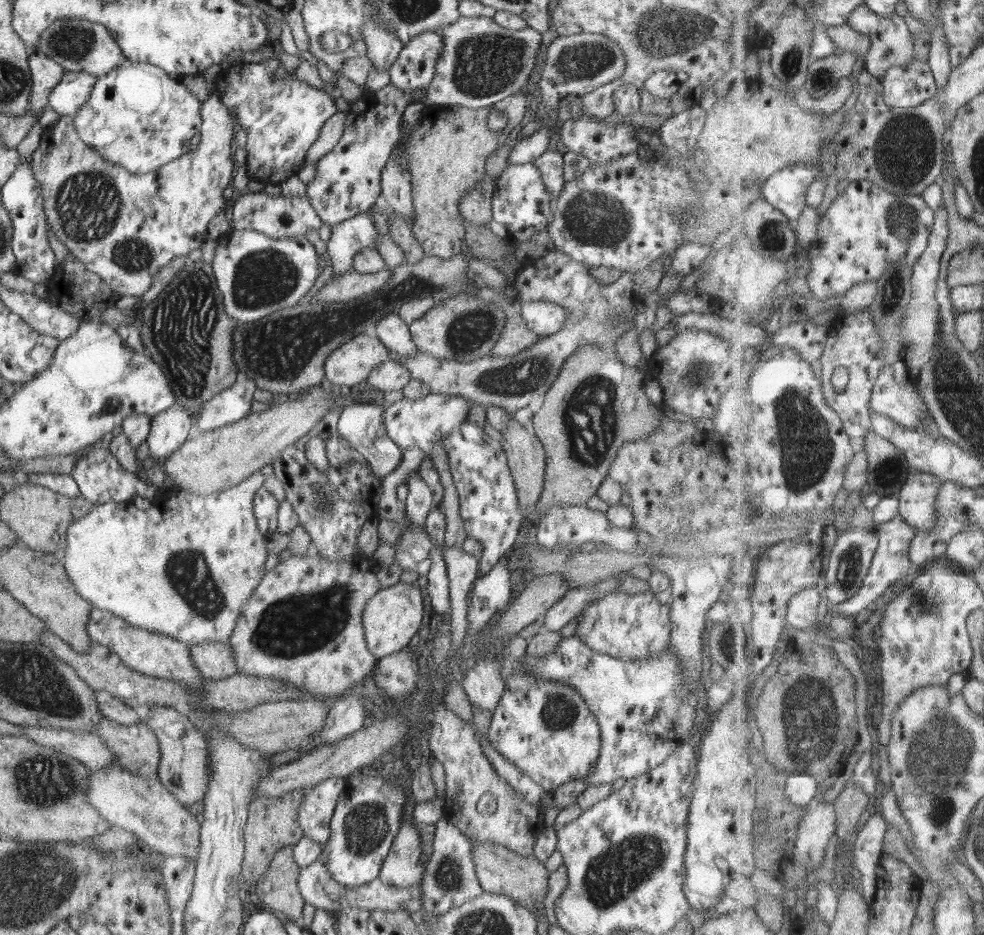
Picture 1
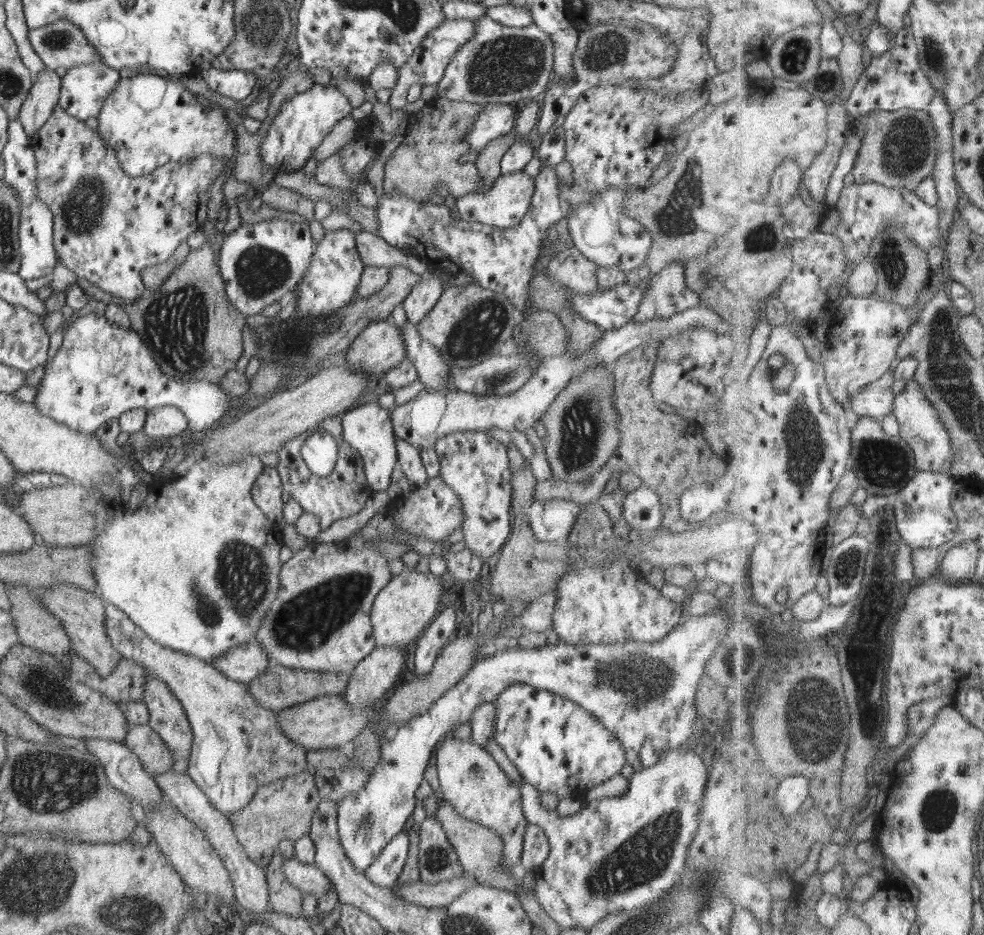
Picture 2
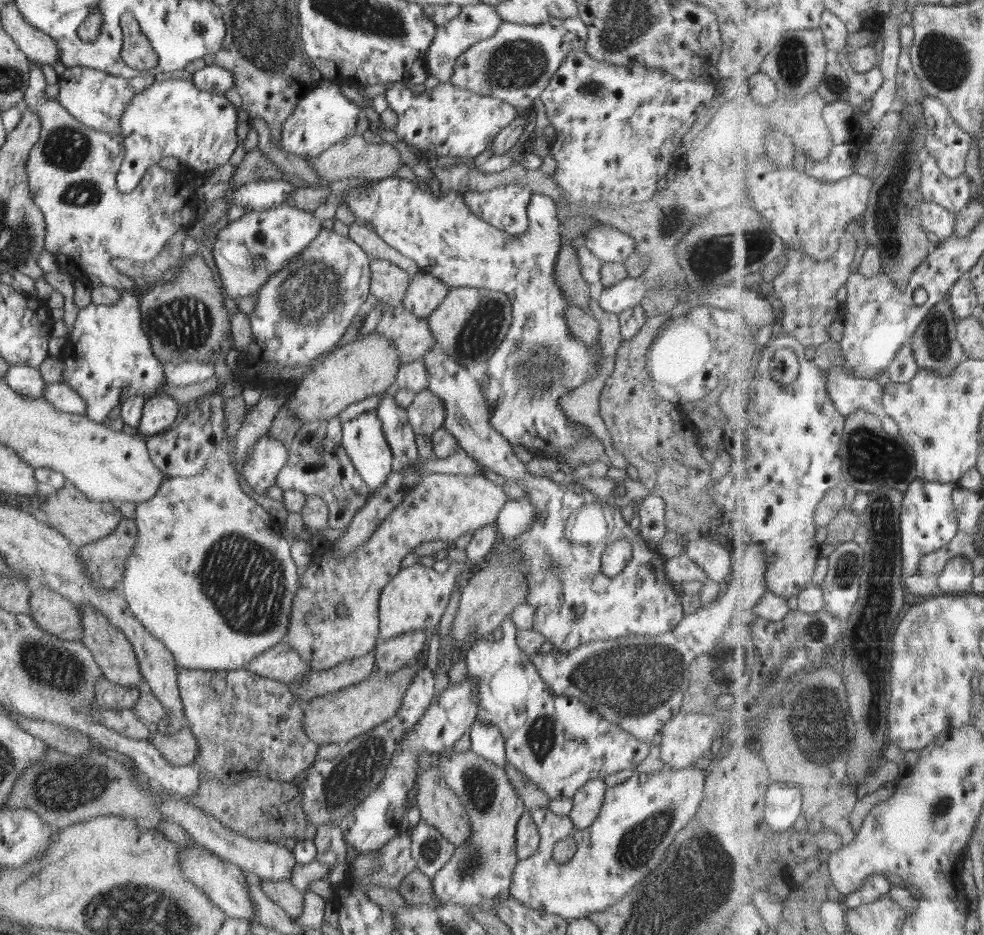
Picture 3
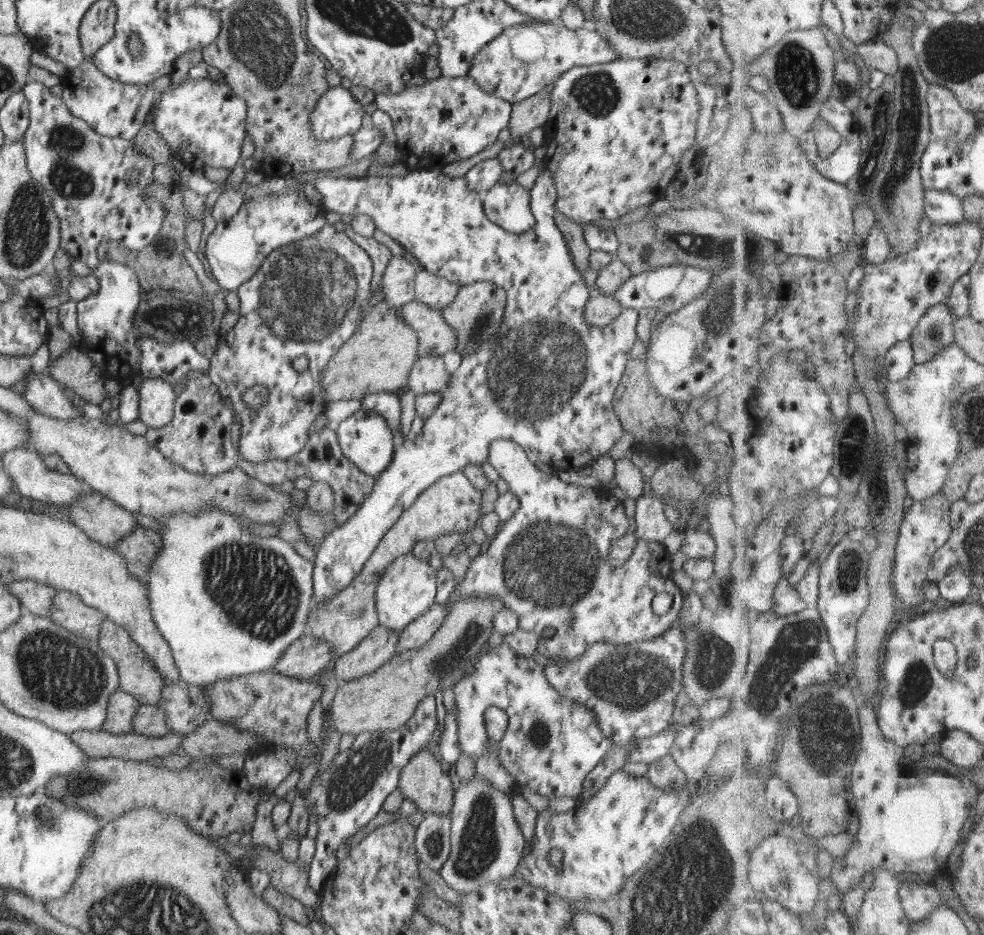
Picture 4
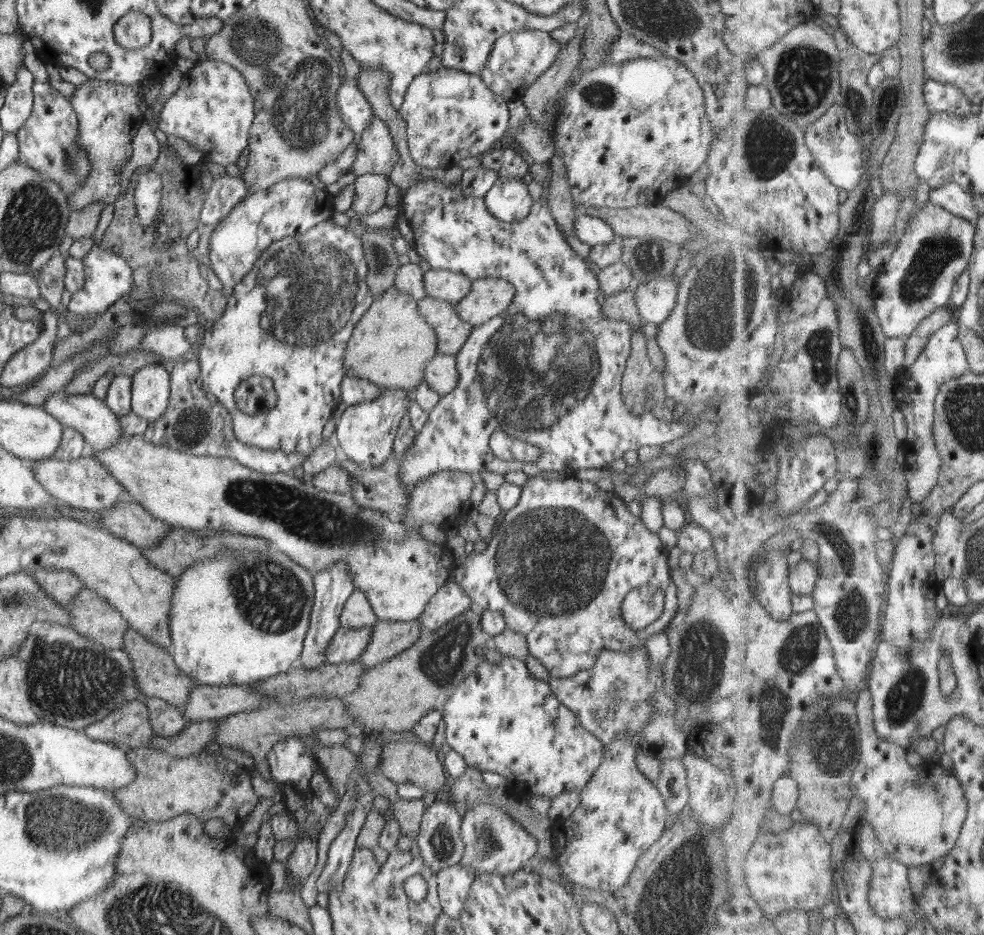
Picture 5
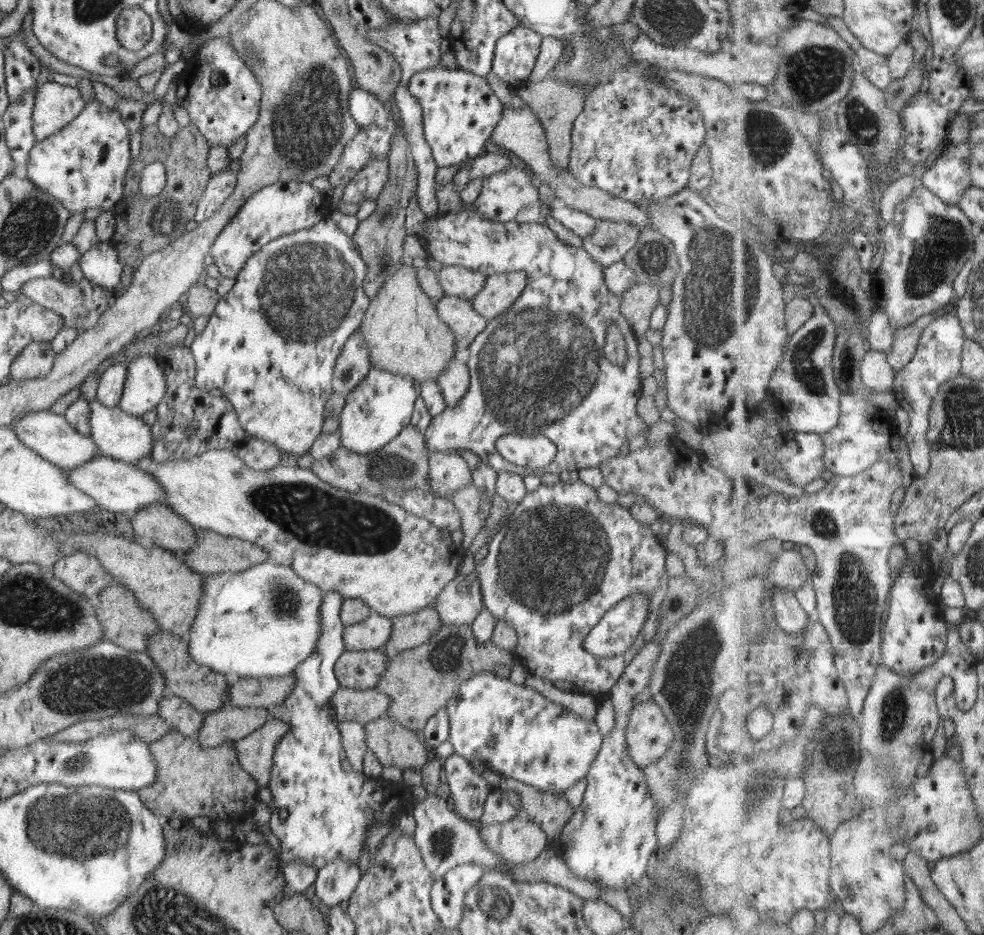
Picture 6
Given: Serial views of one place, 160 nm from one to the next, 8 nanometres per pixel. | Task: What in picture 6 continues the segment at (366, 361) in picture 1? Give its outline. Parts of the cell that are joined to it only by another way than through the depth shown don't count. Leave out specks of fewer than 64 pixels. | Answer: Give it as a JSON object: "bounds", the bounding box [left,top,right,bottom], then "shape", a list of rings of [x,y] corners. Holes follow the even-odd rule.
{"bounds":[435,295,489,350],"shape":[[[444,295],[435,303],[435,309],[456,337],[458,350],[466,348],[488,328],[489,321],[473,309],[471,299]]]}

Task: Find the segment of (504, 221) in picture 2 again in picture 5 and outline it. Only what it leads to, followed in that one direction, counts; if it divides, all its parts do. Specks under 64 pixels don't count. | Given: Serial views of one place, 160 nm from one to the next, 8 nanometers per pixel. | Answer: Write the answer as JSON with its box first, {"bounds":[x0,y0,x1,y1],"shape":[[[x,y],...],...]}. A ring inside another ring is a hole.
{"bounds":[483,174,534,223],"shape":[[[501,174],[483,198],[490,214],[507,223],[524,220],[534,204],[522,176]]]}

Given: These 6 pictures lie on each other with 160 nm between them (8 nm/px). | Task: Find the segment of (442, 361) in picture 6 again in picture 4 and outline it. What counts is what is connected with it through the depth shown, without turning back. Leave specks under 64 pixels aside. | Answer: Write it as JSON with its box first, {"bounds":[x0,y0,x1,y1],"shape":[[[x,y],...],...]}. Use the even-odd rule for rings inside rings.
{"bounds":[320,301,420,402],"shape":[[[385,301],[377,303],[363,316],[359,329],[334,353],[321,374],[320,386],[327,402],[363,398],[376,393],[401,393],[407,389],[408,375],[412,365],[420,358],[417,354],[418,339],[416,333],[403,321],[399,309]]]}

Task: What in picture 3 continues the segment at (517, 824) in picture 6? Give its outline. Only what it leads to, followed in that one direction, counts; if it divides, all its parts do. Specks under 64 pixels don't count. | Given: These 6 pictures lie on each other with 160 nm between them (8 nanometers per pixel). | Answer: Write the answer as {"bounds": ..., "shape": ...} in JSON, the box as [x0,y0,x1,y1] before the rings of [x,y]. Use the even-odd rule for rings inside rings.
{"bounds":[431,748,525,905],"shape":[[[471,748],[465,751],[448,750],[442,753],[438,761],[439,771],[450,790],[457,794],[469,816],[472,827],[471,844],[468,840],[462,846],[456,846],[450,862],[436,873],[431,880],[431,892],[440,898],[441,904],[476,905],[488,899],[494,899],[508,892],[512,884],[515,866],[519,861],[515,851],[517,823],[525,812],[525,804],[509,781],[505,769],[479,757]]]}

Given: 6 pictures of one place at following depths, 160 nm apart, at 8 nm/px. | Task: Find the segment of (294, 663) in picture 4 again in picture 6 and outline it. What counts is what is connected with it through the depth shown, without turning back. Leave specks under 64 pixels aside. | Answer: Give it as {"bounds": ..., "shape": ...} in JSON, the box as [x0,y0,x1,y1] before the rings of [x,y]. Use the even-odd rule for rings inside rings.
{"bounds":[343,614,393,651],"shape":[[[371,614],[355,625],[346,625],[343,630],[345,651],[381,649],[391,636],[393,619]]]}

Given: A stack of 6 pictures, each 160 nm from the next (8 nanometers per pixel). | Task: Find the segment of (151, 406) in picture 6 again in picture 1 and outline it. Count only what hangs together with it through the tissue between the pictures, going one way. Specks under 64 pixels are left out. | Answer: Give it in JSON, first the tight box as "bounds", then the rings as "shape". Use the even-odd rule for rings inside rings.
{"bounds":[147,407,191,460],"shape":[[[171,407],[151,419],[147,442],[150,460],[169,457],[188,438],[191,414],[181,407]]]}

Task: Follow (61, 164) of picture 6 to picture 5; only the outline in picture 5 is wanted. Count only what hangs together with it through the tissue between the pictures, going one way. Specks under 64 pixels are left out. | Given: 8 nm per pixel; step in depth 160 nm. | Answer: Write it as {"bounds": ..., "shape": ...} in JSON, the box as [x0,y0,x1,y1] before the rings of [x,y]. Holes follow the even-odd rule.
{"bounds":[68,80,145,211],"shape":[[[88,80],[76,86],[71,102],[78,120],[78,135],[75,149],[82,149],[91,160],[91,174],[82,180],[80,189],[74,191],[68,202],[71,211],[98,202],[103,207],[114,204],[120,198],[120,174],[127,158],[133,155],[133,139],[145,124],[136,98],[136,85]]]}

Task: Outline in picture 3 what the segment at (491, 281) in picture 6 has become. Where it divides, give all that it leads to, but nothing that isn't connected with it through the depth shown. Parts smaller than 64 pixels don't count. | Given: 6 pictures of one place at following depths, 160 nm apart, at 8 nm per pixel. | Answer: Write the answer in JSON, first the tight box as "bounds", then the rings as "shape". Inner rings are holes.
{"bounds":[426,287,513,368],"shape":[[[451,287],[447,297],[426,318],[428,329],[432,331],[438,347],[456,362],[466,368],[474,366],[476,362],[486,362],[504,341],[508,328],[511,325],[513,314],[508,295],[502,291],[488,290],[487,288]]]}

